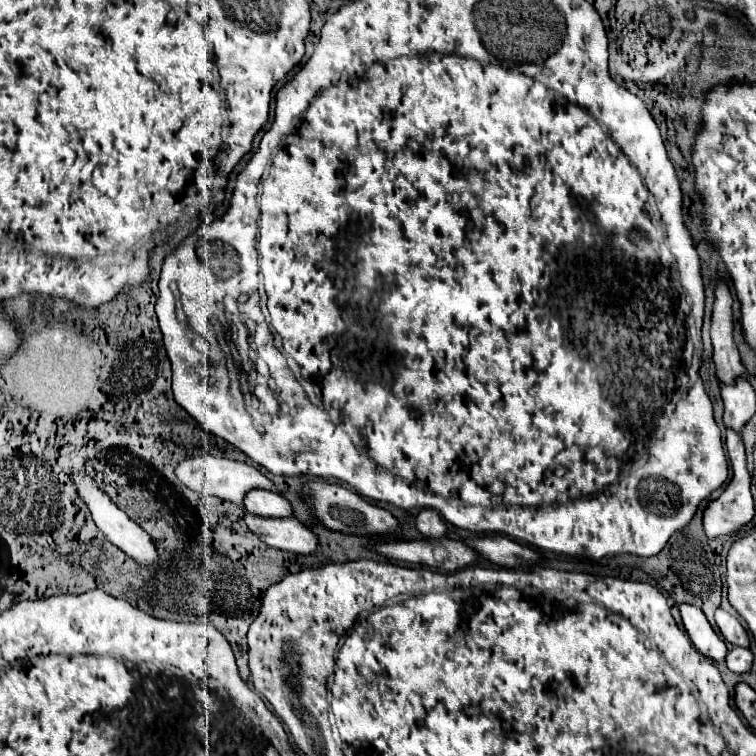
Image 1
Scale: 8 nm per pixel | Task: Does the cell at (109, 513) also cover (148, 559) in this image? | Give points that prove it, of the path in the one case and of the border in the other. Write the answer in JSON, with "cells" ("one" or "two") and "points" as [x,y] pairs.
{"cells":"one","points":[[123,533]]}

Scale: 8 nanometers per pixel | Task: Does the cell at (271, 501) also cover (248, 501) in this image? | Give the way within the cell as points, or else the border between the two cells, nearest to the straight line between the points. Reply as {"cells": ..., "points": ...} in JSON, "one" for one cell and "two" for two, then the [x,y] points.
{"cells":"one","points":[[261,503]]}

